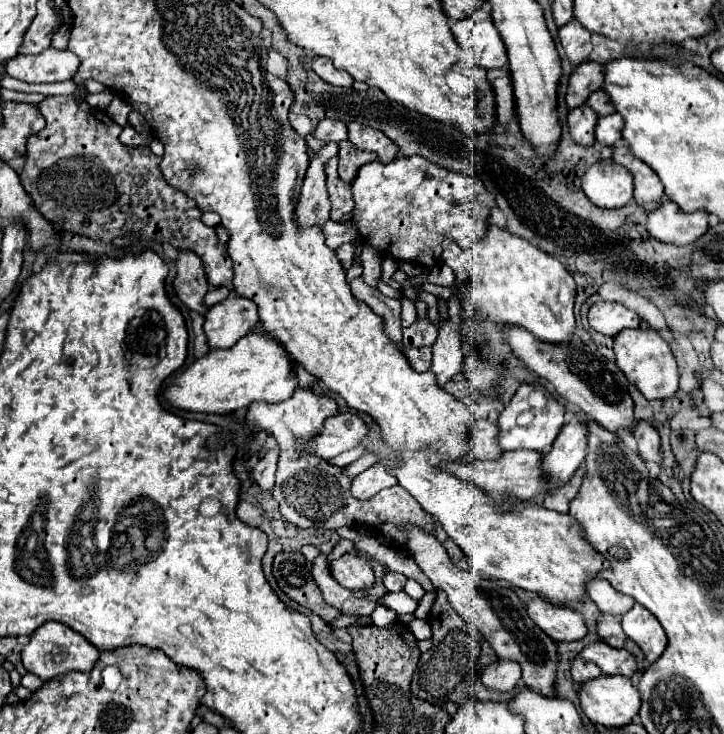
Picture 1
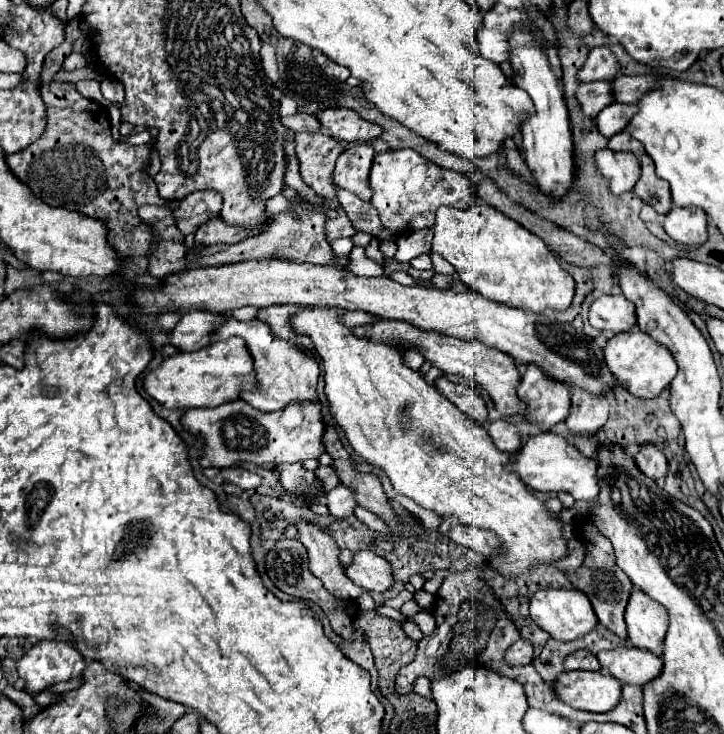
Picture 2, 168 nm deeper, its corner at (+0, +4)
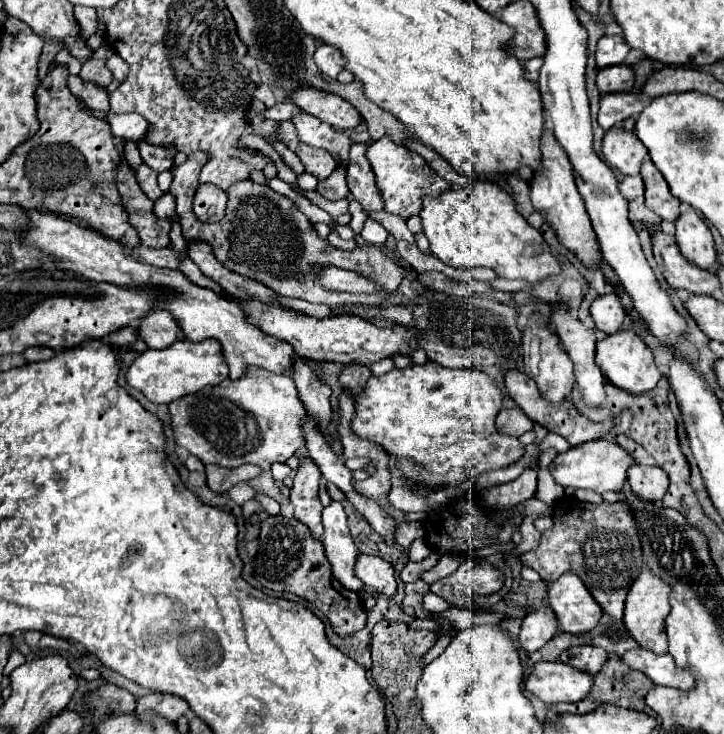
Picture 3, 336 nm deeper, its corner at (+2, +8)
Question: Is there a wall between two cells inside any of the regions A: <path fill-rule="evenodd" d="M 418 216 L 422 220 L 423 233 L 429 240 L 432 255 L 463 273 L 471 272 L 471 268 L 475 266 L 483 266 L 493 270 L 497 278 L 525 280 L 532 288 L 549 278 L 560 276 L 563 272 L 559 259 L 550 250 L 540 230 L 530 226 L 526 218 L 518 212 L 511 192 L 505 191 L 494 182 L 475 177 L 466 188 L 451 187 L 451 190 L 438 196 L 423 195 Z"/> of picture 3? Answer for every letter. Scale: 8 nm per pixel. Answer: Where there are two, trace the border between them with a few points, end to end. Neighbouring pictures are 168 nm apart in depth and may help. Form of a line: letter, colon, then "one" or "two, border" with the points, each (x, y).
A: one

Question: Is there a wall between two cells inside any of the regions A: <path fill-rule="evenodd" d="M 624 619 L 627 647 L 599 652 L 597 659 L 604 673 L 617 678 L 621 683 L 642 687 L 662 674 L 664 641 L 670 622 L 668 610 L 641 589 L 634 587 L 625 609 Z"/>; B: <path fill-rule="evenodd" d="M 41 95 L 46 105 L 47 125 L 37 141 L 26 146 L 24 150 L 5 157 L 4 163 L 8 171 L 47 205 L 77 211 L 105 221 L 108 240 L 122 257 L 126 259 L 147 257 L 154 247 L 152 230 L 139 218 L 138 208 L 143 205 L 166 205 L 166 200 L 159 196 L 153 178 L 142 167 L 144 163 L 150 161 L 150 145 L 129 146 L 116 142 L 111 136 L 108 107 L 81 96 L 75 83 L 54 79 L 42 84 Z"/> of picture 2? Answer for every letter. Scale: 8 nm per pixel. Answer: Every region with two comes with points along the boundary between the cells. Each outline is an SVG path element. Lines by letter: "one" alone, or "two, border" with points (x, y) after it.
A: two, border (628, 644), (646, 649), (661, 657)
B: one

